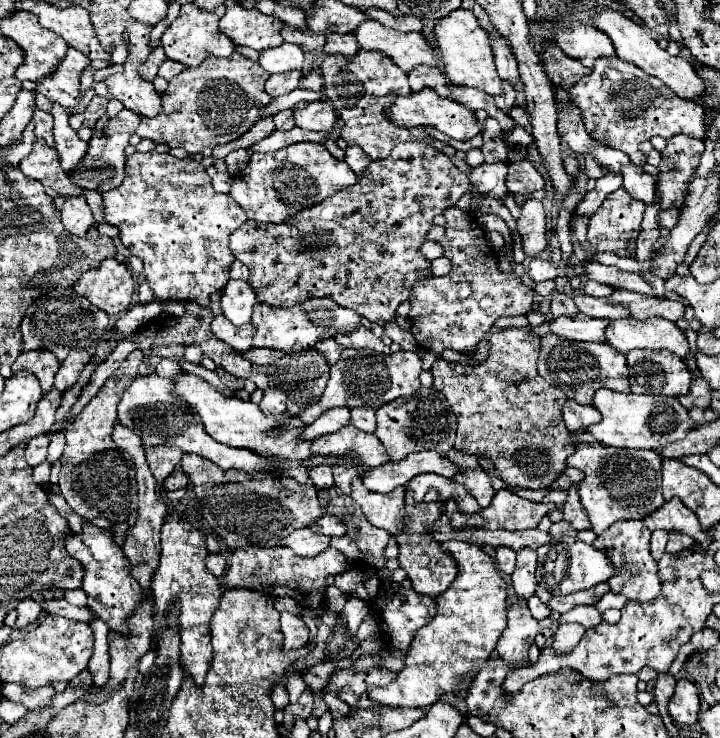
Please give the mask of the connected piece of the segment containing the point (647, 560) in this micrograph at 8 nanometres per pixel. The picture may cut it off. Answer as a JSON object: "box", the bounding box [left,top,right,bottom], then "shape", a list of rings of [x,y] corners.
{"box":[592,520,660,602],"shape":[[[620,520],[612,524],[606,532],[596,536],[592,546],[600,548],[616,568],[616,574],[608,580],[612,592],[624,594],[628,600],[636,602],[650,602],[656,598],[656,594],[660,592],[658,564],[650,554],[650,530],[644,528],[640,520]]]}

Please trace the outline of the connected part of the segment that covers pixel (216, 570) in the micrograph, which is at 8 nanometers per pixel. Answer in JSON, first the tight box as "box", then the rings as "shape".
{"box":[206,554,228,578],"shape":[[[210,554],[206,558],[206,568],[210,574],[214,574],[216,578],[222,578],[226,574],[226,568],[228,568],[228,562],[222,554]]]}

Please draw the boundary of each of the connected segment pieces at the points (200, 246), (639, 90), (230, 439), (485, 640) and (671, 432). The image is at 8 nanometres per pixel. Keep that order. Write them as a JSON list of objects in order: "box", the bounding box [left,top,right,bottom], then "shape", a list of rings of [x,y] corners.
[{"box":[102,152,246,308],"shape":[[[134,152],[128,156],[124,182],[102,196],[106,222],[118,226],[122,244],[130,254],[144,262],[144,276],[154,296],[160,302],[196,302],[206,308],[210,304],[210,294],[220,292],[230,278],[234,254],[228,246],[228,236],[246,222],[242,206],[234,202],[230,194],[218,194],[212,190],[210,176],[202,164],[196,164],[192,158],[180,160],[158,152]]]},{"box":[562,56,704,166],"shape":[[[618,56],[596,58],[590,74],[582,76],[570,90],[568,102],[562,110],[576,106],[584,120],[584,126],[598,142],[622,150],[630,156],[634,166],[644,166],[646,156],[640,152],[640,144],[652,136],[670,138],[674,134],[686,134],[704,138],[704,108],[696,102],[676,98],[674,92],[660,80],[644,74],[636,64],[630,64]]]},{"box":[174,372,312,460],"shape":[[[180,372],[174,378],[174,390],[180,398],[184,398],[202,418],[204,430],[216,440],[222,442],[226,446],[234,446],[234,448],[248,448],[254,450],[258,454],[264,456],[282,456],[288,460],[304,460],[308,456],[312,456],[310,452],[310,442],[298,440],[298,434],[302,432],[302,428],[296,428],[296,432],[284,432],[284,434],[270,434],[270,430],[274,426],[278,426],[284,420],[290,420],[290,414],[278,414],[278,416],[264,416],[258,408],[258,404],[250,402],[250,400],[242,400],[238,396],[226,396],[224,392],[220,392],[216,386],[212,386],[210,382],[202,380],[196,374],[190,372]]]},{"box":[376,540,506,710],"shape":[[[450,540],[444,544],[444,550],[454,556],[458,564],[458,578],[446,592],[442,592],[436,598],[438,612],[430,620],[430,624],[416,634],[416,640],[412,640],[412,648],[406,652],[406,668],[388,686],[376,688],[376,702],[384,706],[428,710],[432,704],[440,702],[442,694],[466,696],[472,680],[476,678],[476,672],[480,672],[480,668],[488,662],[488,658],[494,656],[496,640],[506,630],[506,582],[496,570],[494,560],[478,544],[470,542]]]},{"box":[588,388,694,450],"shape":[[[600,388],[594,392],[592,406],[600,410],[602,420],[588,426],[588,432],[604,446],[660,450],[664,444],[674,442],[674,438],[684,438],[684,432],[694,428],[694,422],[688,418],[688,410],[670,396],[666,398],[660,394],[622,394],[616,390]]]}]

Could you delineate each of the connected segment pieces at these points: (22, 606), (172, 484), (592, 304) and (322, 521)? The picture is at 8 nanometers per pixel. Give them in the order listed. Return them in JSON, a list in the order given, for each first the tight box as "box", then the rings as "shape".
[{"box":[14,598,42,628],"shape":[[[24,598],[24,600],[20,600],[20,602],[18,602],[16,612],[18,612],[18,620],[16,620],[14,628],[24,628],[24,626],[28,626],[28,624],[36,622],[38,614],[42,612],[42,608],[40,608],[40,604],[38,604],[38,602],[34,602],[32,598]]]},{"box":[164,470,188,490],"shape":[[[174,470],[166,480],[164,480],[164,490],[178,490],[178,488],[184,488],[188,484],[188,476],[182,472],[182,470]]]},{"box":[574,294,628,320],"shape":[[[576,294],[574,304],[578,308],[578,314],[590,316],[590,318],[604,318],[604,320],[618,320],[618,318],[628,318],[626,308],[616,308],[608,304],[606,298],[592,298],[586,294]]]},{"box":[310,514,346,536],"shape":[[[332,514],[320,516],[318,520],[314,520],[314,522],[310,524],[310,528],[312,528],[314,532],[326,534],[326,536],[344,536],[344,534],[346,534],[344,524],[342,524],[336,516],[332,516]]]}]

